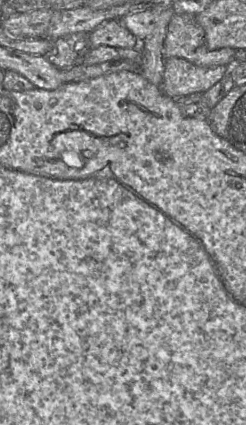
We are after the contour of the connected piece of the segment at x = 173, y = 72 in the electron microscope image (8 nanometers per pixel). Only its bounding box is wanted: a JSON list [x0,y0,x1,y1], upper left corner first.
[161,57,229,99]

